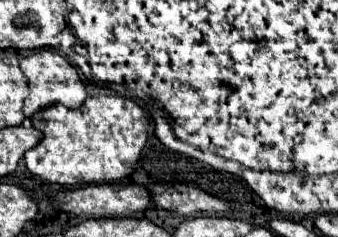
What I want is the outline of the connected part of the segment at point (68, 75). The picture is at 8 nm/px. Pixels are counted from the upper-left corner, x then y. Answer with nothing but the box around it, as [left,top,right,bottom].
[21,50,87,118]

